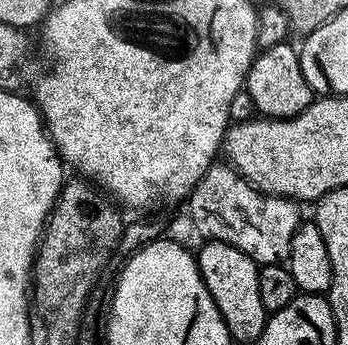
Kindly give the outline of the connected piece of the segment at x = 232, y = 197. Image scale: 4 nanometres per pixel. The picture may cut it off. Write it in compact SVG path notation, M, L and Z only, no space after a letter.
M215 163L204 175L194 192L188 198L190 205L190 221L202 239L223 241L257 261L259 266L277 265L285 262L290 255L292 239L300 224L298 218L299 206L289 197L274 197L270 193L262 193L249 185L233 167L226 163Z

